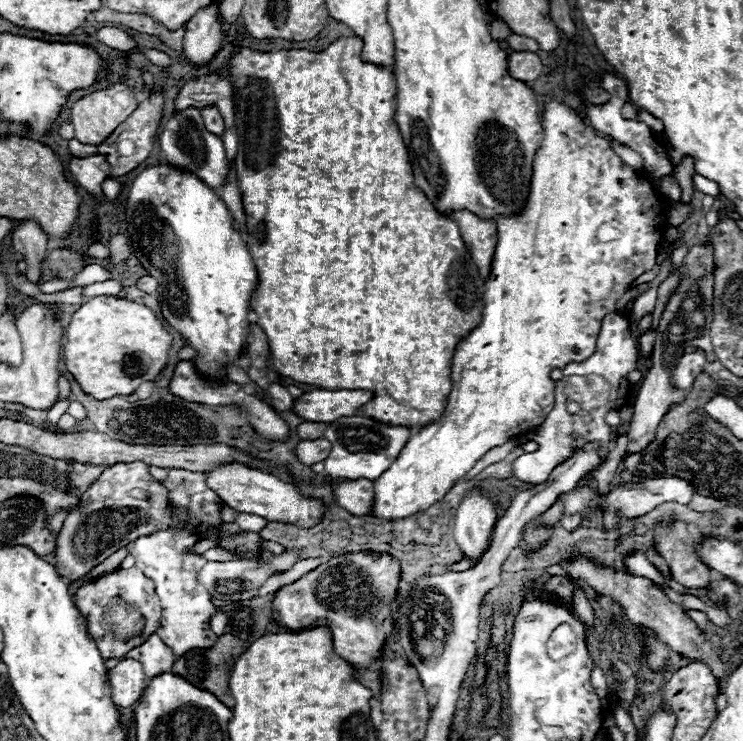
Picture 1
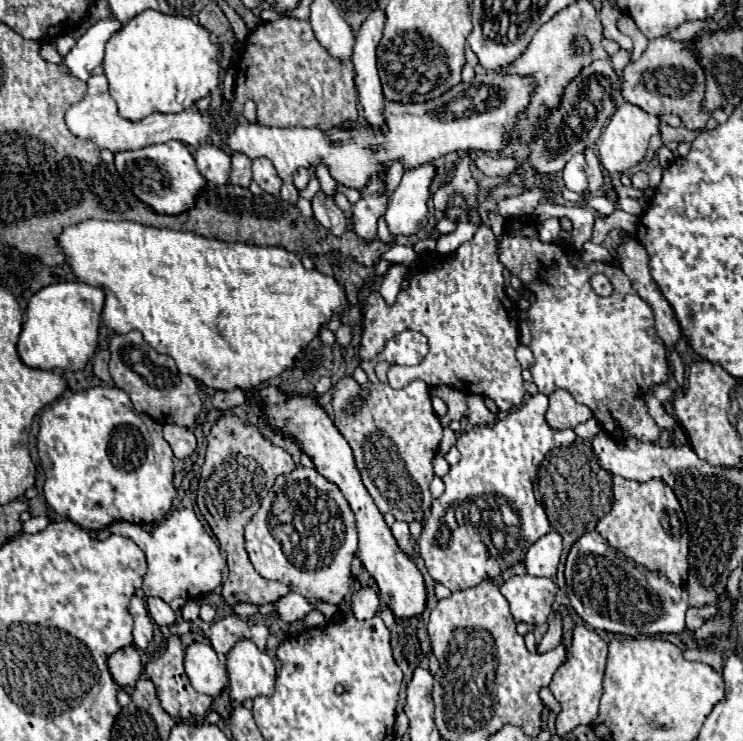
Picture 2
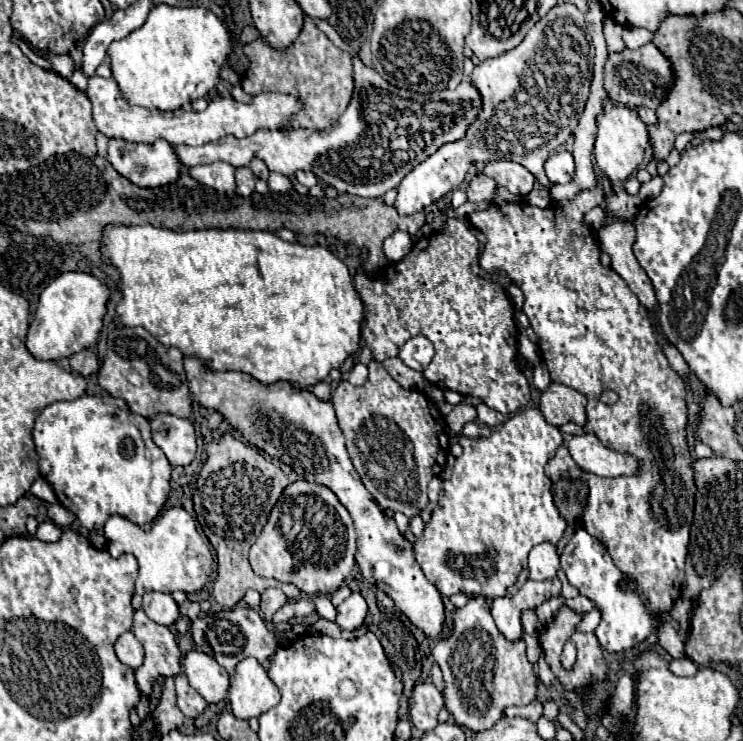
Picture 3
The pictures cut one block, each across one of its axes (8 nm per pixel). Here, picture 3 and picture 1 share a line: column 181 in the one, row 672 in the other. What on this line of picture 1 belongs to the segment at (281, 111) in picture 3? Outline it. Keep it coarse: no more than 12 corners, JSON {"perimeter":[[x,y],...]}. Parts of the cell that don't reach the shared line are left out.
{"perimeter":[[126,658],[110,670],[112,702],[128,708],[142,698],[146,674]]}

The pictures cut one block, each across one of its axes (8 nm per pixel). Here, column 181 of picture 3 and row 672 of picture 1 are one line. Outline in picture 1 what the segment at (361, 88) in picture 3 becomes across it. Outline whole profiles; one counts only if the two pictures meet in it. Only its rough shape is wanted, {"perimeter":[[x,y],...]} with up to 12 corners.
{"perimeter":[[158,634],[130,650],[148,680],[170,672],[176,660]]}

